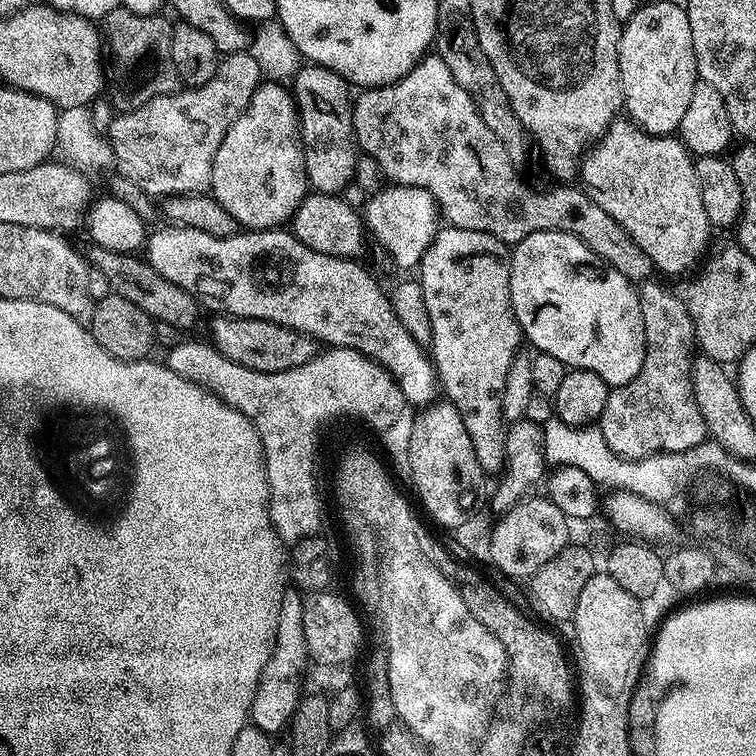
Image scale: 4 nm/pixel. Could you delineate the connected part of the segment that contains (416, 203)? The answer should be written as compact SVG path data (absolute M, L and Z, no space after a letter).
M388 186L388 189L386 188L369 199L373 200L368 204L368 216L366 212L367 229L371 235L373 232L380 239L381 244L392 255L398 267L415 269L423 258L425 250L432 245L432 239L438 231L436 199L421 188L403 186Z

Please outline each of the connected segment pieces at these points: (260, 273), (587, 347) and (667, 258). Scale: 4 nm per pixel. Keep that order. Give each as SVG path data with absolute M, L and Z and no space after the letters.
M163 226L156 233L149 235L146 240L146 259L148 265L154 270L158 270L158 274L162 274L162 278L166 278L170 282L174 282L174 286L182 286L182 290L186 290L201 305L204 304L216 314L227 314L230 316L245 316L251 320L269 320L275 324L281 324L287 328L293 328L295 332L303 332L305 336L313 341L325 340L325 345L333 348L353 348L365 355L371 357L377 364L383 365L392 377L396 379L396 384L402 390L405 401L409 405L427 406L437 399L438 396L438 377L434 371L434 365L418 342L407 333L406 327L402 326L402 322L398 322L398 318L392 309L392 301L387 291L380 289L380 284L363 268L362 265L356 264L355 259L347 256L331 256L330 254L322 254L318 250L310 250L310 246L306 246L291 231L285 230L240 230L234 236L215 236L214 234L206 234L202 230L194 230L193 228L182 228L179 226Z
M535 232L526 238L522 238L519 244L511 249L512 265L510 266L510 298L514 306L516 320L520 324L520 331L523 339L533 344L536 352L545 352L558 362L562 362L569 369L581 368L598 374L610 386L630 382L642 370L644 361L644 323L642 322L642 306L640 305L639 291L634 287L633 281L627 280L618 270L614 270L598 254L594 254L576 236L565 232Z
M622 118L614 119L612 123L604 129L599 139L587 149L586 155L583 157L582 163L578 168L579 183L586 189L590 199L594 202L598 202L598 206L602 206L602 210L606 210L606 214L610 214L610 218L614 218L614 222L618 222L618 226L622 226L622 230L626 230L626 234L630 234L630 238L634 238L634 242L638 242L638 246L642 246L642 250L646 250L653 269L660 271L661 268L664 272L682 272L690 267L703 252L704 247L708 244L708 232L710 233L706 210L702 206L702 190L700 189L698 178L696 177L696 166L693 157L675 135L654 136L651 132L644 131L639 124L633 122L631 119L623 119L624 120L622 120Z

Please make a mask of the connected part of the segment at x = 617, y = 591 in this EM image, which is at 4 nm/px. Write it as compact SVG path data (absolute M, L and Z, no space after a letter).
M600 570L590 578L590 582L586 582L570 621L571 627L576 627L576 644L580 647L584 668L592 679L589 681L604 694L616 696L616 700L624 700L624 696L634 694L640 673L648 661L650 632L648 636L648 620L644 617L644 607L641 601L634 598L634 594L622 590L622 586L618 586L618 582L614 582L614 578L610 578L607 571Z

